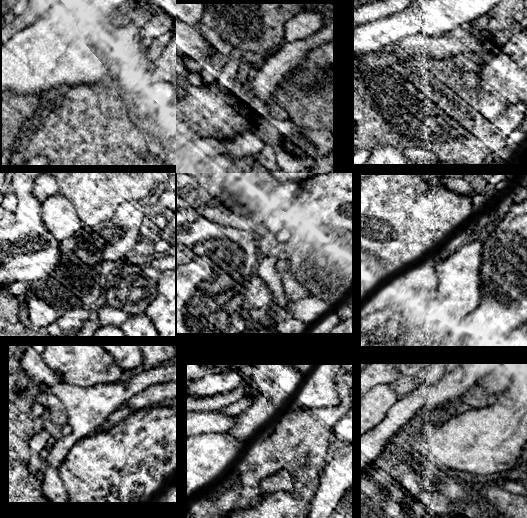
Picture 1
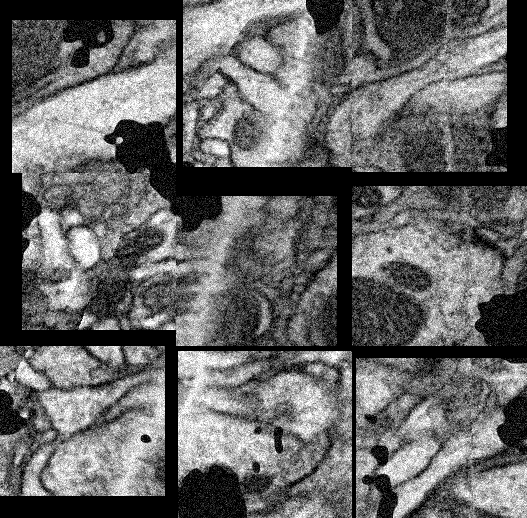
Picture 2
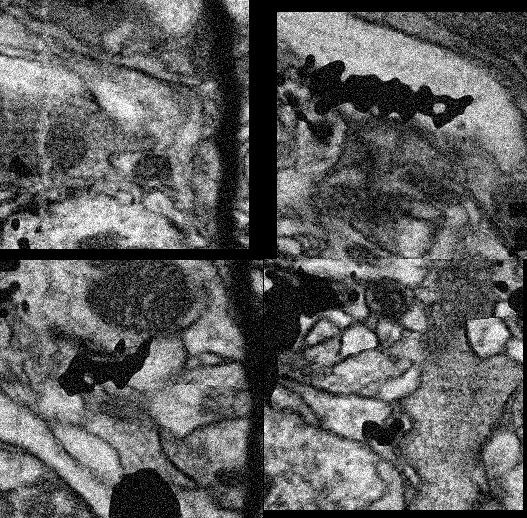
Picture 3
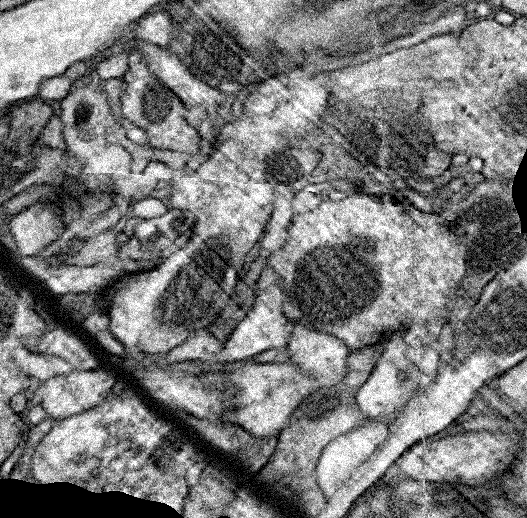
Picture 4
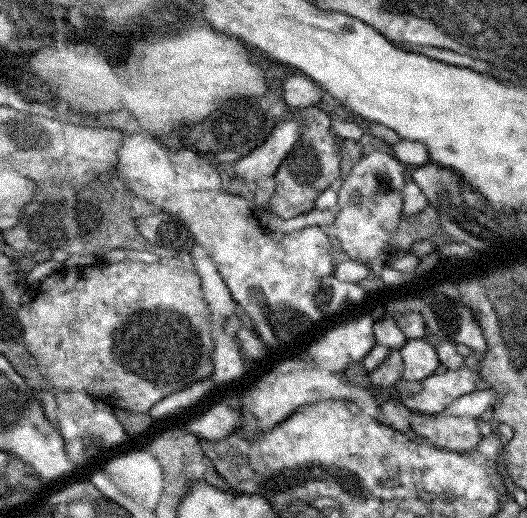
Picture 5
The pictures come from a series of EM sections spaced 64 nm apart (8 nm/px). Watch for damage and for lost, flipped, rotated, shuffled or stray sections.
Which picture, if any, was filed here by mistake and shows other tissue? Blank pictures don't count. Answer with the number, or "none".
none

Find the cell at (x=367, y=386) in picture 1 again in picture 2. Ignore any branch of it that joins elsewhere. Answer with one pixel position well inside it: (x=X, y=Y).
(x=429, y=418)

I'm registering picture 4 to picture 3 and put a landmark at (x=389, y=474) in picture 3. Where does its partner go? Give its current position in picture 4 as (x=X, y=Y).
(x=33, y=458)

